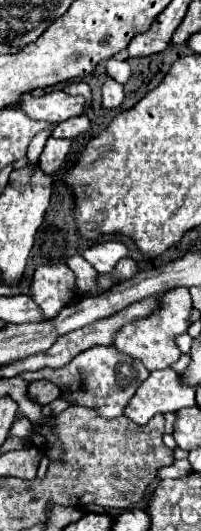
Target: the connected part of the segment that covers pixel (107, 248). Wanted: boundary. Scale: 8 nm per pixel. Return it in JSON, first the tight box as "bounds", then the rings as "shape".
{"bounds":[82,241,128,275],"shape":[[[106,241],[106,243],[100,243],[92,249],[86,249],[82,255],[100,275],[106,275],[106,273],[110,275],[114,271],[116,263],[122,257],[126,257],[126,253],[128,253],[126,245],[122,245],[118,241]]]}

